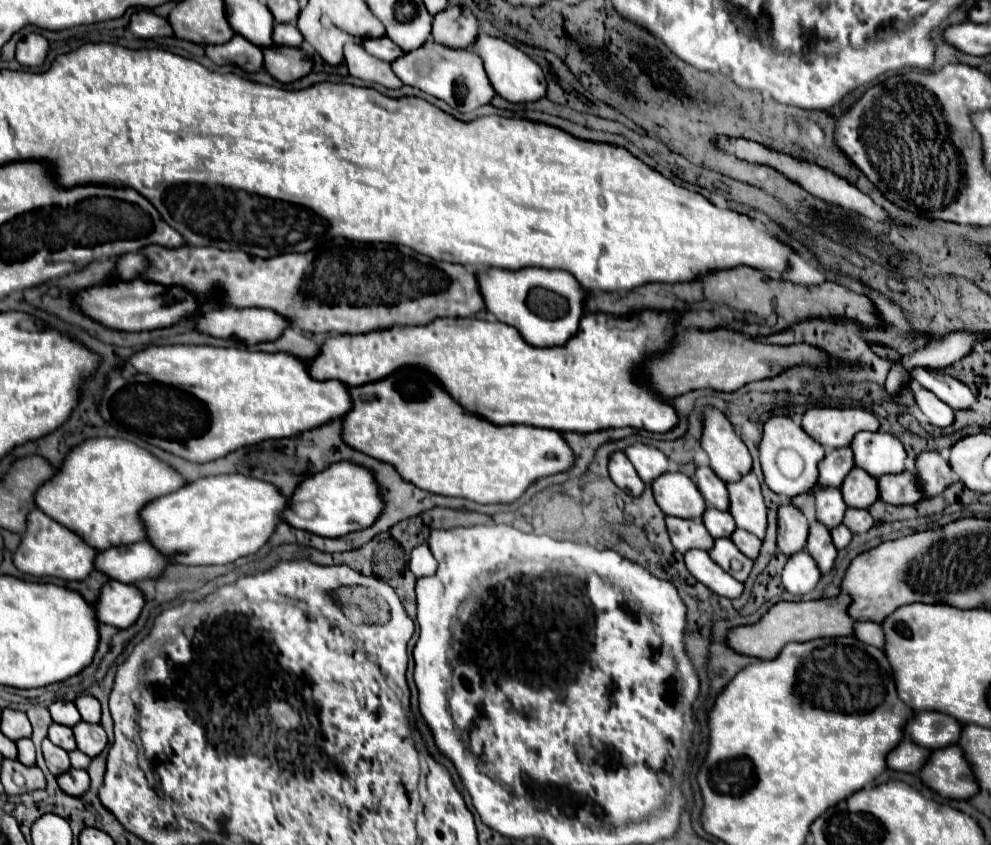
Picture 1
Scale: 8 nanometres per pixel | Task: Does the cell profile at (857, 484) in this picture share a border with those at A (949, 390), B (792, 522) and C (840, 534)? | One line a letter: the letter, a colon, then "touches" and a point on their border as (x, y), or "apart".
A: apart
B: apart
C: apart

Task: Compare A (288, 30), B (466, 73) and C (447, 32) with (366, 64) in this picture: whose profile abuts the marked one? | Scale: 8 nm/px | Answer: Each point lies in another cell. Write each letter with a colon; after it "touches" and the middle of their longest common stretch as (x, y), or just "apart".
A: apart
B: touches (395, 74)
C: apart

